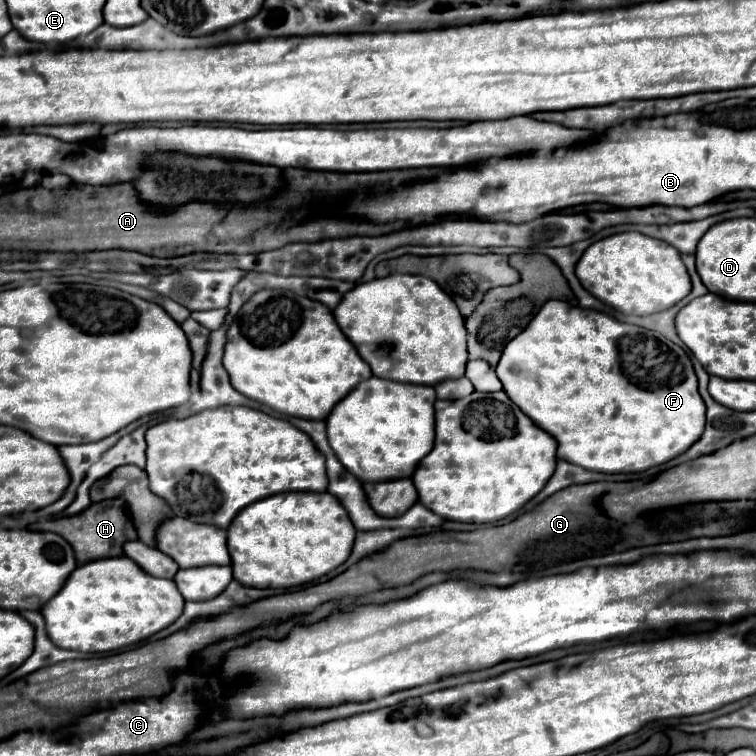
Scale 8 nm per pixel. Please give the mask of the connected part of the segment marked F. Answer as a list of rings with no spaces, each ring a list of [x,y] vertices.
[[[547,301],[541,307],[541,311],[533,317],[531,325],[523,333],[519,333],[519,337],[515,337],[515,341],[511,341],[511,345],[507,345],[507,349],[503,349],[503,357],[499,359],[499,365],[497,365],[497,377],[501,379],[503,391],[509,395],[509,399],[515,405],[519,405],[519,409],[523,409],[523,413],[527,413],[527,417],[533,419],[535,425],[539,425],[543,431],[551,433],[557,439],[557,443],[559,443],[557,457],[563,461],[581,465],[589,471],[601,471],[601,473],[647,471],[651,467],[667,463],[667,461],[675,459],[677,455],[685,453],[701,437],[701,433],[705,429],[705,405],[697,391],[697,377],[693,373],[693,365],[691,365],[687,353],[679,345],[667,341],[661,333],[645,331],[635,325],[621,323],[601,311],[571,307],[565,301]]]

